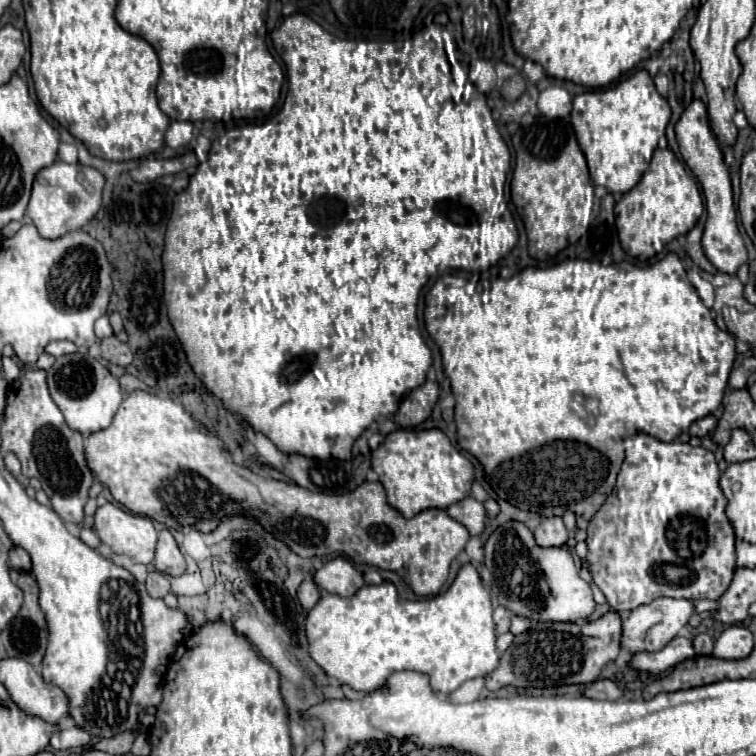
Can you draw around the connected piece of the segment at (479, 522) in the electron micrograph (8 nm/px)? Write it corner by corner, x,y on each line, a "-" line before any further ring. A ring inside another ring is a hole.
465,497
463,501
451,505
447,509
447,513
459,521
461,525
467,527
467,531
475,537
475,535
481,535
483,529
485,529
485,521
487,521
487,511
483,507
483,503
479,503
477,499
473,497

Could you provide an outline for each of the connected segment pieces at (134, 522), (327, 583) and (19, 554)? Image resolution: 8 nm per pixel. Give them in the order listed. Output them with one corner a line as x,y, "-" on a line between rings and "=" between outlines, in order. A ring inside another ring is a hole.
105,503
95,513
99,539
117,555
127,555
137,563
151,563
157,545
157,529
143,515
133,515
115,503
=
343,557
327,561
315,573
315,583
319,585
319,589
325,589
341,597
353,597
365,585
363,575
=
11,547
9,549
9,565
17,571
29,571
31,569
31,559
25,549
21,547

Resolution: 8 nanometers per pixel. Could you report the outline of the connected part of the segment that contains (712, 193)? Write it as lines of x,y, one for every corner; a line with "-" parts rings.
697,97
691,99
691,103
683,109
683,113
675,125
675,133
677,133
677,141
679,141
679,151
685,159
685,163
689,165
689,169
697,175
697,179
703,187
705,199
707,199
707,223
705,223
705,231
703,231
703,241
701,241
703,251
705,251
707,259
719,271
735,275
737,269
747,261
747,249
745,249
743,237
737,229
737,213
735,213
735,205
733,205
729,171
723,161
723,153
717,145
717,139
711,133
707,109
701,99
697,99

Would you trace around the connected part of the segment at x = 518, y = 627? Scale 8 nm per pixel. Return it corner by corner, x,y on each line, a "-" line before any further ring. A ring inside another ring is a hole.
513,615
513,617
511,617
511,633
513,633
513,635
521,635
521,633
527,631
531,625
533,625
533,621
527,619
527,617
521,617
521,615

